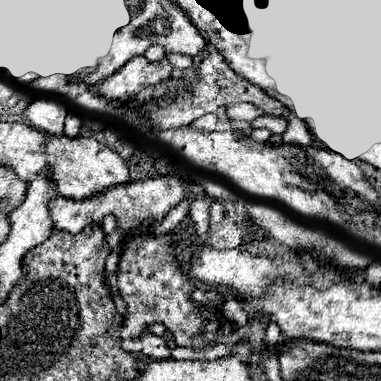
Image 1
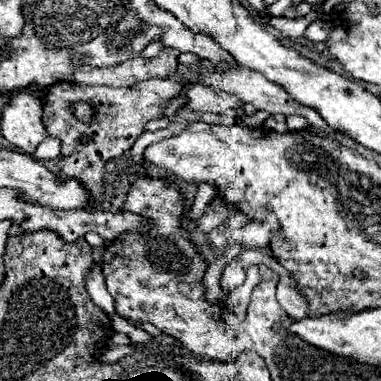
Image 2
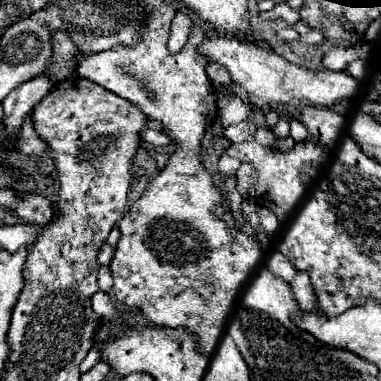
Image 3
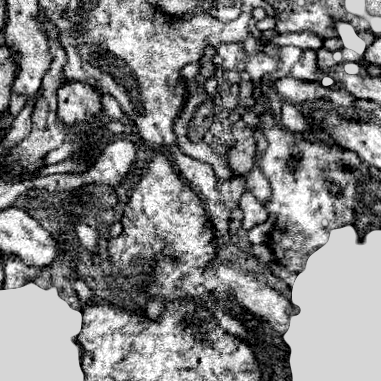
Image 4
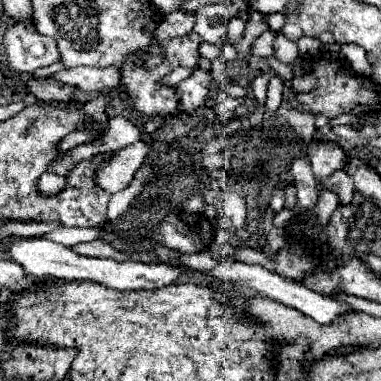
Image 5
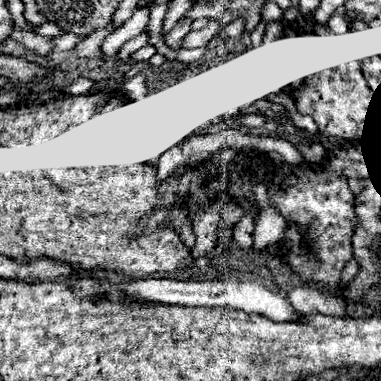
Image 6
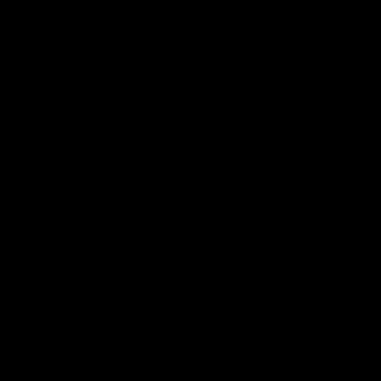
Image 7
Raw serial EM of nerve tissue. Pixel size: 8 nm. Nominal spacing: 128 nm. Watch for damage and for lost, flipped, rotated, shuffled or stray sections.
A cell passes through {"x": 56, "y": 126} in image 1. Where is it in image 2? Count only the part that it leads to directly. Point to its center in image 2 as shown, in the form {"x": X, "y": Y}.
{"x": 22, "y": 126}

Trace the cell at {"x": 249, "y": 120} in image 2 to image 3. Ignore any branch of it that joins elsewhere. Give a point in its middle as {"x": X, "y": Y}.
{"x": 265, "y": 137}

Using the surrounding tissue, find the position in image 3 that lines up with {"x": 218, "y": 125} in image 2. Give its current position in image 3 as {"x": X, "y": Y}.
{"x": 241, "y": 136}

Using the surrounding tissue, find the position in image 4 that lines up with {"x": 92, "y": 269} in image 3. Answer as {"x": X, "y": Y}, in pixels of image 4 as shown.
{"x": 82, "y": 265}

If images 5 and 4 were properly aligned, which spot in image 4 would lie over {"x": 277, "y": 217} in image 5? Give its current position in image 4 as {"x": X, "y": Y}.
{"x": 273, "y": 221}

